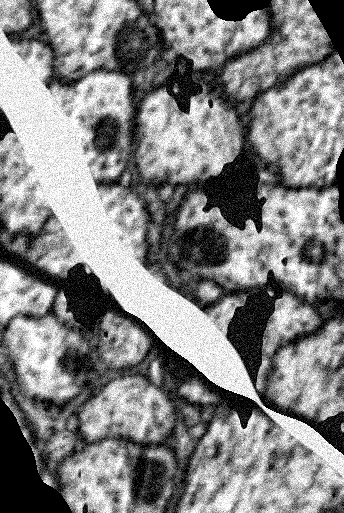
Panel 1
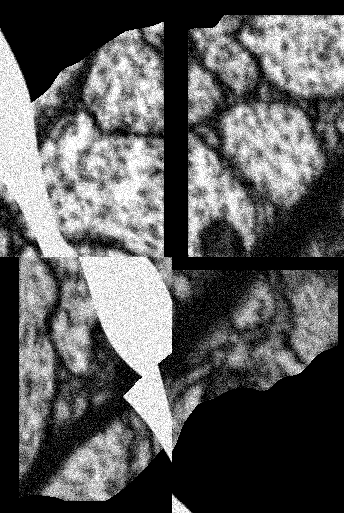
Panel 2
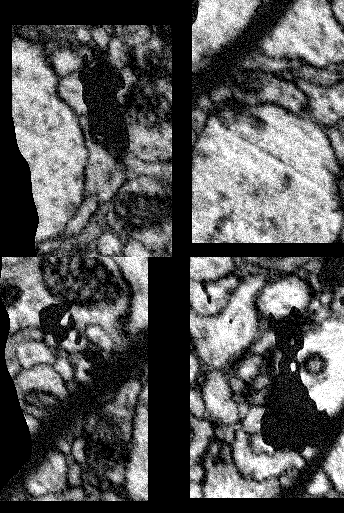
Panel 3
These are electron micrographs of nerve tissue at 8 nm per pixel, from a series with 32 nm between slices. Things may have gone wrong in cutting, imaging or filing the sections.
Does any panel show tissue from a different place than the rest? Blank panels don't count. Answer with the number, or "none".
3

